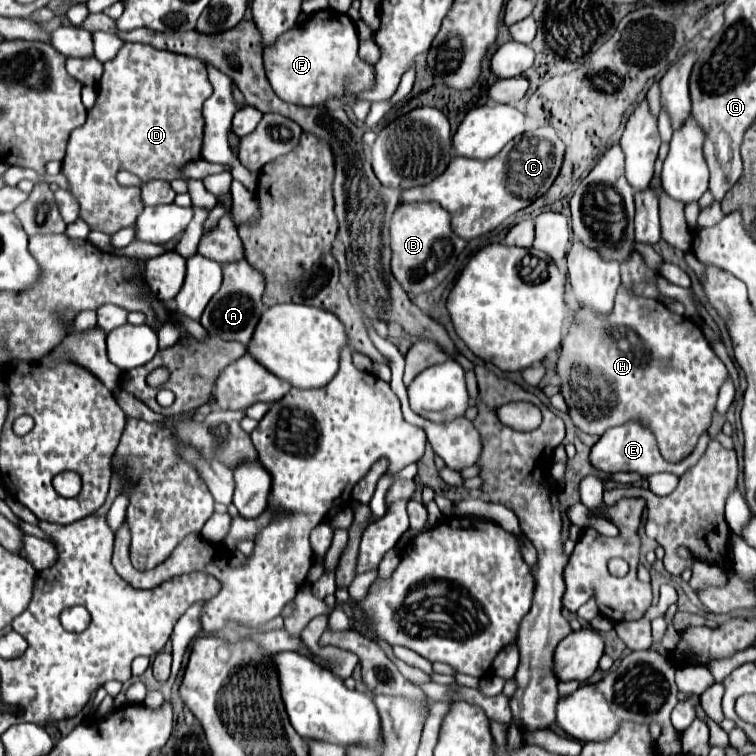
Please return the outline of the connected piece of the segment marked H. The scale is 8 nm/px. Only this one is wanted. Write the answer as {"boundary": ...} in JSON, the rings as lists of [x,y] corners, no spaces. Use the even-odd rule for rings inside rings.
{"boundary":[[[624,287],[618,291],[610,319],[598,319],[582,309],[578,311],[574,325],[570,325],[562,341],[562,357],[558,359],[556,371],[562,379],[562,395],[570,407],[570,417],[580,431],[600,437],[610,427],[636,421],[654,433],[662,457],[674,463],[690,455],[698,437],[710,429],[720,387],[728,379],[724,363],[692,321],[672,313],[656,299],[638,299]],[[602,379],[608,387],[606,397],[602,397]]]}

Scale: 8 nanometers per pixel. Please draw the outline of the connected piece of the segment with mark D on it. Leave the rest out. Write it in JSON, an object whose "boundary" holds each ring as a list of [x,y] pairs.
{"boundary":[[[124,43],[112,61],[104,63],[104,73],[98,87],[96,105],[88,111],[82,127],[74,129],[68,141],[66,157],[62,161],[62,175],[68,179],[68,191],[80,205],[80,217],[96,231],[114,235],[124,227],[132,227],[142,213],[140,189],[122,187],[116,181],[118,171],[130,171],[142,181],[180,177],[180,169],[188,161],[200,159],[202,151],[202,103],[212,95],[206,65],[194,57],[182,57],[170,51],[160,51],[144,43]]]}

